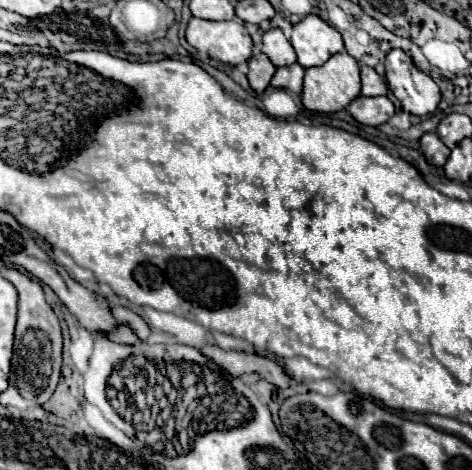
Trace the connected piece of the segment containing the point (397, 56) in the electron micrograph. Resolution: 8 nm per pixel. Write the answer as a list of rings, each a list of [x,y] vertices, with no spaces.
[[[390,50],[386,56],[386,82],[392,94],[400,100],[402,110],[414,116],[432,114],[440,104],[440,88],[420,72],[410,56],[402,50]]]

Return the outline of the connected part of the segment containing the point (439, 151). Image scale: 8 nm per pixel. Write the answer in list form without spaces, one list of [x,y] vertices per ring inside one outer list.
[[[428,132],[420,138],[420,150],[424,152],[428,164],[432,166],[444,166],[450,150],[446,148],[446,144],[442,144],[442,140],[436,136],[436,132]]]

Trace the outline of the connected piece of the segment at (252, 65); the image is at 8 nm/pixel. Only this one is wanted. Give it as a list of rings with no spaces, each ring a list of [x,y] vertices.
[[[258,52],[258,54],[254,54],[254,56],[250,58],[248,68],[250,68],[248,80],[250,80],[252,90],[254,90],[256,94],[262,94],[262,92],[270,86],[270,80],[272,80],[272,76],[274,76],[274,72],[276,72],[276,66],[270,62],[270,58],[268,58],[266,54]]]

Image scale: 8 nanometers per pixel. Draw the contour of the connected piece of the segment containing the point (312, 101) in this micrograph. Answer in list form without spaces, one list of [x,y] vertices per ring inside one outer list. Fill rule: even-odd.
[[[338,52],[326,64],[306,70],[302,104],[308,110],[324,112],[324,114],[338,112],[344,110],[358,96],[360,96],[360,64],[348,52]]]

